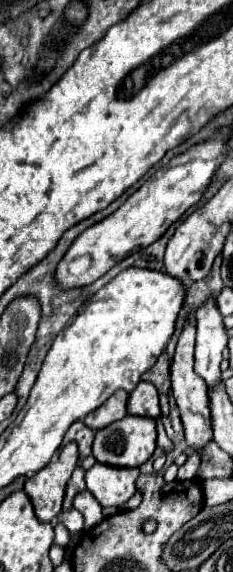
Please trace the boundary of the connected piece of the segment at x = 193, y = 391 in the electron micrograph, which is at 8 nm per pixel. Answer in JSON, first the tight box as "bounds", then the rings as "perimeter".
{"bounds":[171,325,213,480],"perimeter":[[[185,325],[177,349],[175,349],[175,357],[171,363],[171,385],[173,385],[173,397],[177,401],[179,413],[181,413],[181,421],[185,427],[185,441],[189,447],[193,447],[193,453],[189,455],[187,463],[183,467],[179,467],[177,480],[191,480],[197,474],[197,469],[201,465],[201,451],[207,443],[213,441],[213,425],[211,425],[211,409],[209,409],[209,389],[205,381],[193,371],[193,351],[195,351],[195,327]]]}

